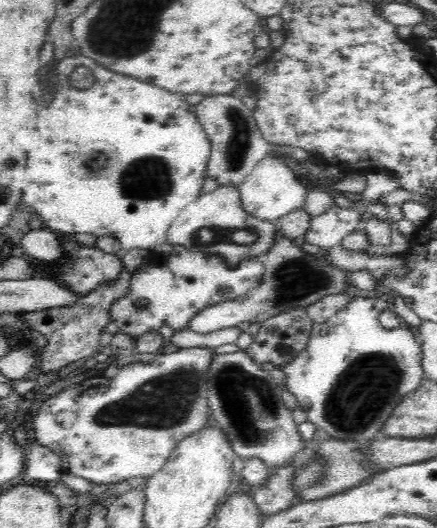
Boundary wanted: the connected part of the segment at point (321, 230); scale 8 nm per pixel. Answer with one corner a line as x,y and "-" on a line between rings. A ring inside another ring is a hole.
332,206
326,213
311,217
305,242
318,245
322,252
340,245
340,242
354,230
362,228
366,216
356,207

